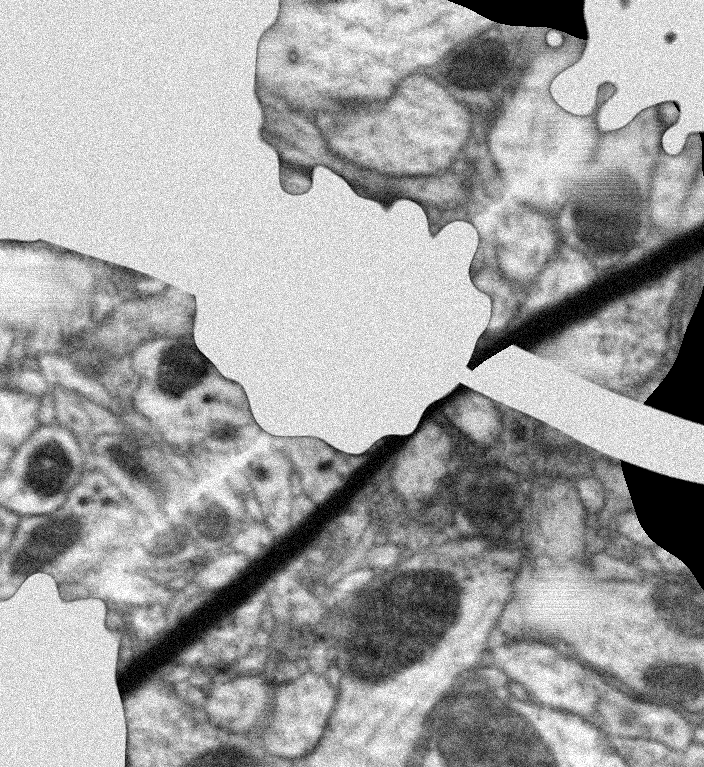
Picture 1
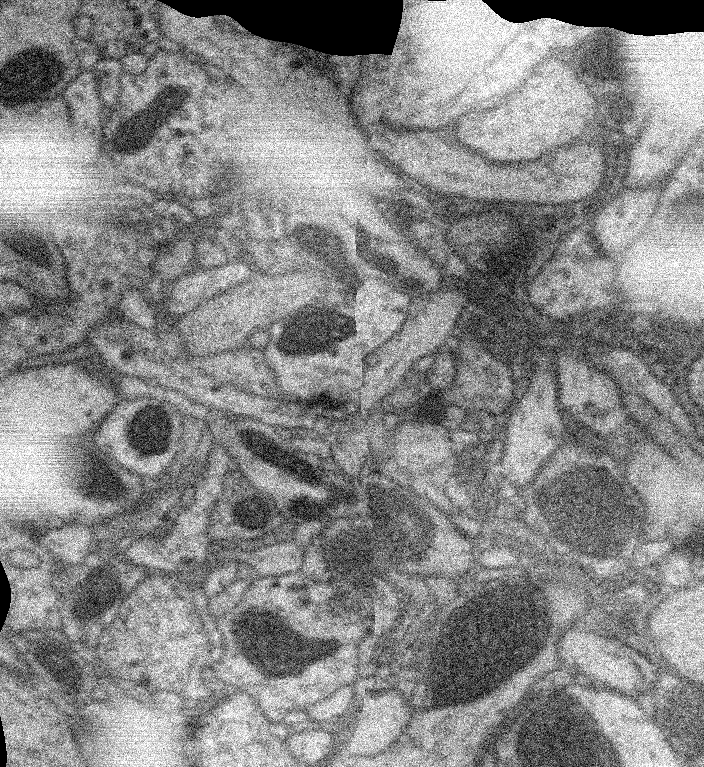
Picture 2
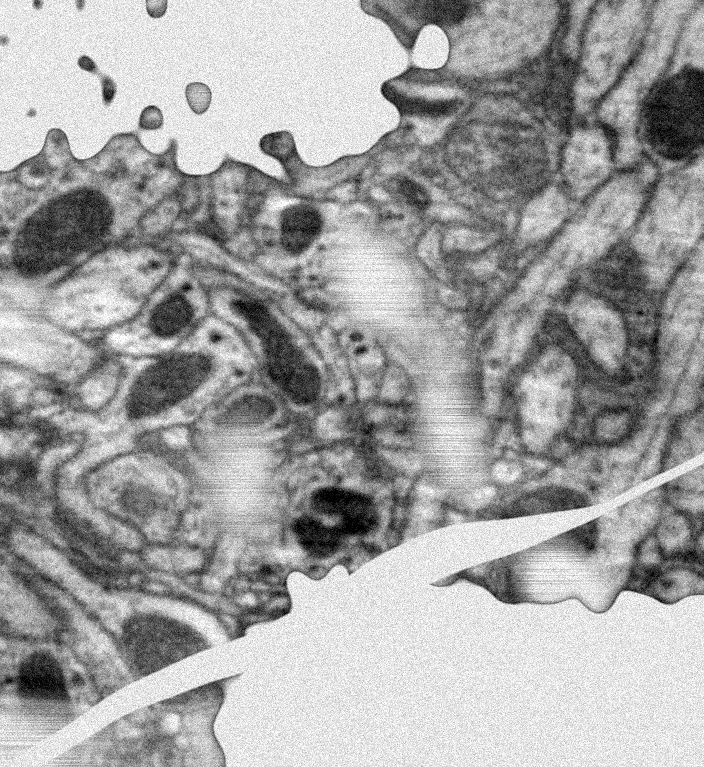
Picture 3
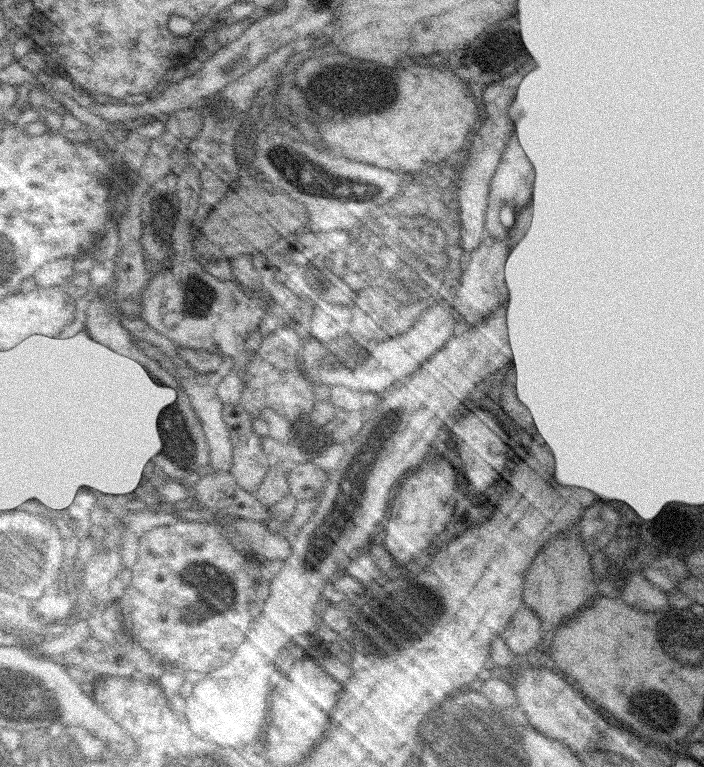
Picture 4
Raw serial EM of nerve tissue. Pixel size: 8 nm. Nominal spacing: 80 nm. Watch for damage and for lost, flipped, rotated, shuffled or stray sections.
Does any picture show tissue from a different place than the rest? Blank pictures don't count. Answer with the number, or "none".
none

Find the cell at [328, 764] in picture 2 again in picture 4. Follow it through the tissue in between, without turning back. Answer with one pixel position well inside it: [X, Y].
[301, 705]

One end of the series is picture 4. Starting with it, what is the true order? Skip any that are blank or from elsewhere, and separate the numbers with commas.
4, 3, 1, 2

